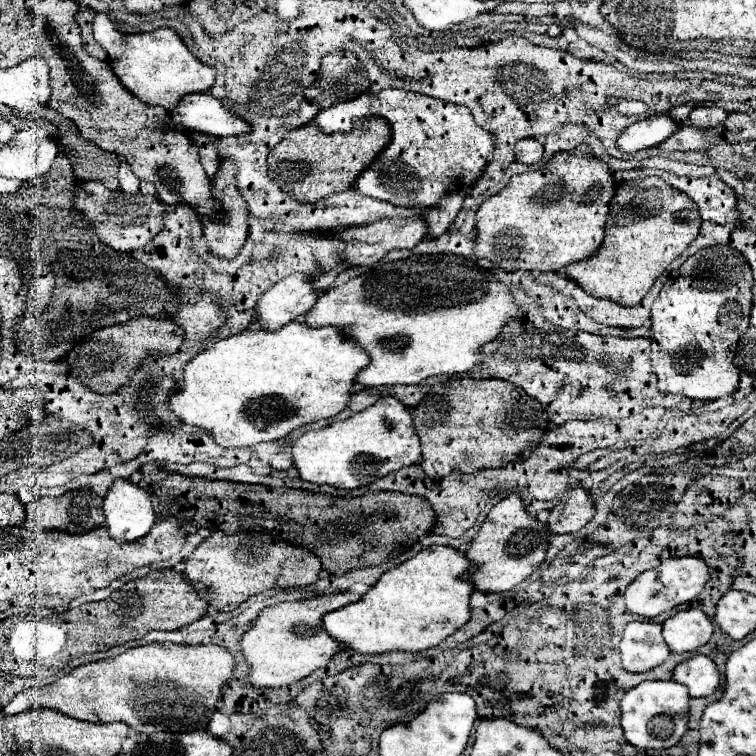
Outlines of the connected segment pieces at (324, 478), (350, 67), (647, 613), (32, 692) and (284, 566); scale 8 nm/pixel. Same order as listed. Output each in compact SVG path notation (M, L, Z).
M392 396L380 398L374 406L348 420L334 422L322 430L310 430L292 444L292 466L302 480L344 490L366 486L372 478L386 476L418 462L420 440L412 428L412 418L406 406Z
M330 52L322 58L316 82L304 92L308 102L328 108L338 102L354 100L370 90L364 64L352 52Z
M684 556L684 558L670 558L664 560L658 568L642 572L626 590L626 608L630 614L638 614L644 618L654 618L662 612L668 612L684 602L692 602L708 584L710 568L702 558Z
M148 644L128 648L116 658L78 666L50 686L28 688L10 700L2 714L12 716L28 708L50 708L84 722L124 722L144 734L206 730L222 688L234 678L234 668L236 658L224 646Z
M212 532L186 560L184 576L198 596L220 612L232 612L250 596L272 588L306 588L320 576L322 564L306 548L292 548L282 540L268 538L262 532L222 534Z

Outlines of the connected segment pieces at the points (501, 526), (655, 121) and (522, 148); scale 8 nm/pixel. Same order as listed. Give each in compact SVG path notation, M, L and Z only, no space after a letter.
M510 494L488 512L484 524L478 530L478 536L470 542L466 558L476 562L480 570L466 578L476 586L476 590L482 592L512 590L516 584L534 574L536 568L546 560L548 546L550 546L548 526L538 522L524 510L524 502L518 494Z
M654 114L650 118L644 118L640 122L634 122L624 134L618 138L618 148L622 152L638 152L644 148L654 148L660 142L668 140L676 130L680 128L680 122L670 114Z
M524 138L524 140L518 140L514 144L514 156L522 164L536 164L536 162L540 162L542 152L544 152L544 146L536 138Z

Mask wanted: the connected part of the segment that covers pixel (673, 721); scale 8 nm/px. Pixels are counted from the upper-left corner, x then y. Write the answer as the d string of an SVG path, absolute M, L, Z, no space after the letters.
M646 680L624 694L620 708L622 708L622 728L626 740L632 746L642 750L650 750L650 748L664 750L664 748L672 748L688 728L690 696L688 696L688 688L674 680L666 680L666 682Z

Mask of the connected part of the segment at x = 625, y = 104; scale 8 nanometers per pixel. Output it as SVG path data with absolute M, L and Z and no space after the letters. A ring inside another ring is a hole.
M620 100L618 110L626 116L638 116L638 114L644 114L644 104L640 104L636 100Z

